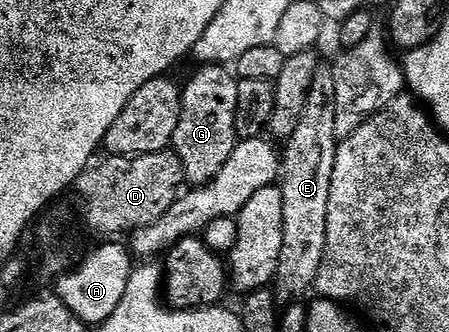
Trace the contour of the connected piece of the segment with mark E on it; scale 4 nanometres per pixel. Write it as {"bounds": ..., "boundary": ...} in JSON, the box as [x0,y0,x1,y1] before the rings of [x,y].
{"bounds":[274,65,338,303],"boundary":[[[317,65],[310,93],[294,136],[282,146],[278,185],[282,192],[282,256],[274,283],[277,303],[292,302],[316,285],[326,248],[326,212],[330,208],[330,180],[338,137],[335,132],[334,74],[331,65]]]}

